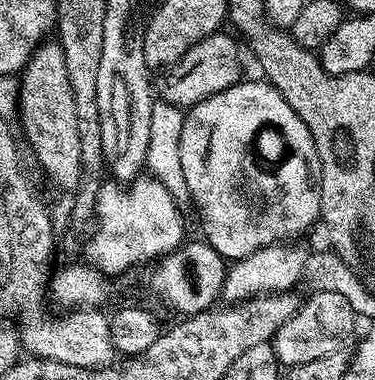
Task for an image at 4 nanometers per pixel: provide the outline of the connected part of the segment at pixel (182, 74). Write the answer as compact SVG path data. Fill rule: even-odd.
M221 30L197 41L176 64L165 67L154 82L157 97L178 109L187 110L200 100L241 81L240 52L235 40L226 33L227 31Z

